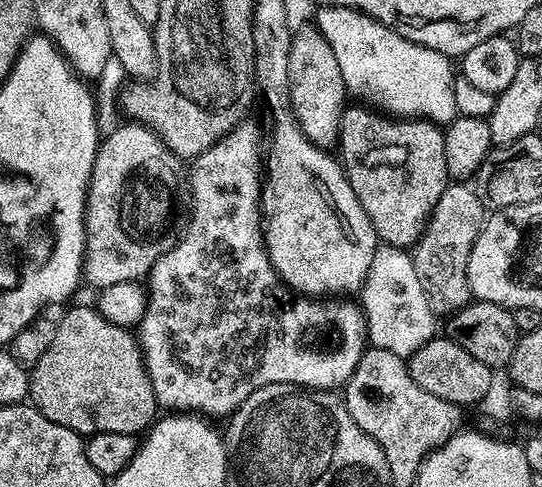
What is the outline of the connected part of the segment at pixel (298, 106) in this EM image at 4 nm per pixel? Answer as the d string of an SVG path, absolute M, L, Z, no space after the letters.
M318 31L292 35L289 50L289 103L295 121L303 127L303 133L311 142L324 150L331 150L339 142L339 118L343 114L343 95L349 92L343 83L341 66L333 58L333 52Z

